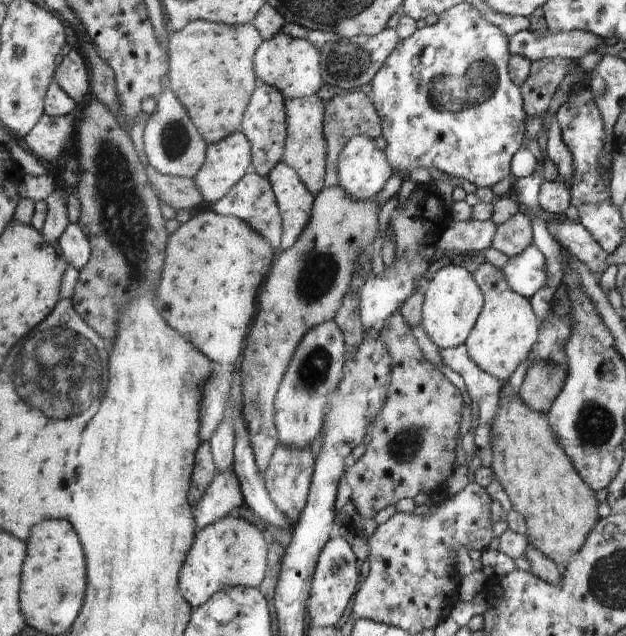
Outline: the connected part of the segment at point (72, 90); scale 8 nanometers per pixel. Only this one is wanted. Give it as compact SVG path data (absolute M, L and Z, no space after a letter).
M71 49L63 58L56 75L56 83L72 97L72 100L75 100L78 106L79 102L84 102L86 94L90 92L90 78L86 59L82 58L79 49Z

